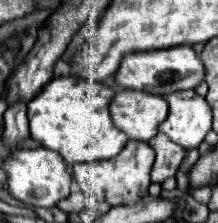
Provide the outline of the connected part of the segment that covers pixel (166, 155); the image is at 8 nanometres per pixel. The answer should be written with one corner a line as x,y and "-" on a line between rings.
161,132
149,140
149,146
157,154
153,170
151,170
151,182
165,182
167,178
175,176
187,150
183,146
177,146
173,140
165,138
165,134

